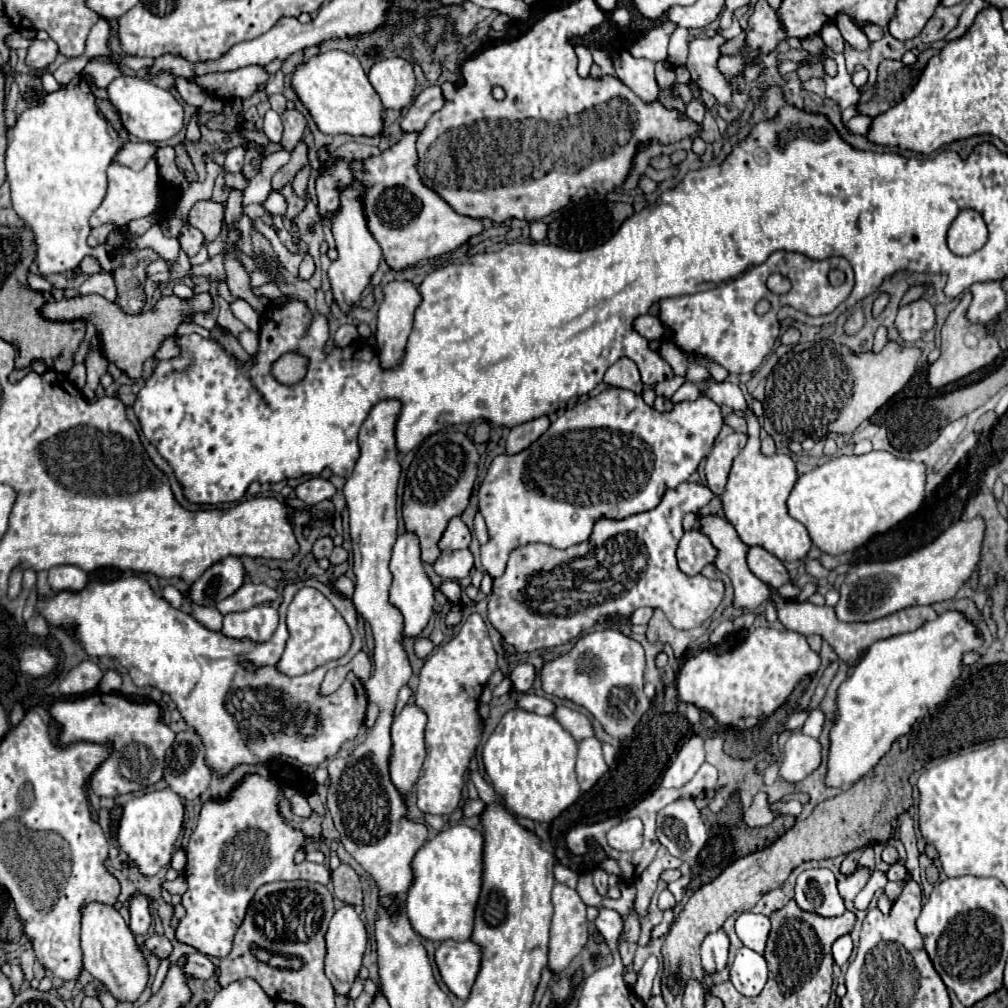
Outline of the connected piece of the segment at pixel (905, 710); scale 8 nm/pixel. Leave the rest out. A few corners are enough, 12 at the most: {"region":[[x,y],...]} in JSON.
{"region":[[947,610],[877,640],[839,686],[829,786],[945,701],[977,626]]}

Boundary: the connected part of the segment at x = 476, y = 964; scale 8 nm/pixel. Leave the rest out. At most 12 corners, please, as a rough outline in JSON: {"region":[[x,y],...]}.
{"region":[[445,940],[435,962],[449,990],[465,1000],[481,970],[473,940]]}

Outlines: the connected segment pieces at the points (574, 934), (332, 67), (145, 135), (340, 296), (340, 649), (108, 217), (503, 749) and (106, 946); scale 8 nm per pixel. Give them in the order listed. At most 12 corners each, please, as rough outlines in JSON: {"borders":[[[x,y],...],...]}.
{"borders":[[[557,882],[549,968],[561,972],[587,944],[585,904]],[[317,54],[293,88],[323,134],[385,134],[353,54]],[[147,78],[107,86],[125,130],[143,142],[185,126],[181,104]],[[363,186],[341,188],[331,220],[335,304],[349,314],[381,262]],[[315,588],[288,607],[291,636],[277,670],[313,672],[353,642],[343,616]],[[157,160],[139,172],[113,162],[93,228],[127,226],[179,198],[161,182]],[[509,710],[483,746],[495,792],[551,822],[581,794],[577,742]],[[111,904],[81,908],[83,968],[135,1002],[147,960]]]}

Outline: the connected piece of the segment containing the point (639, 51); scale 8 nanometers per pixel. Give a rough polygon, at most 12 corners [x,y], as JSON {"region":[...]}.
{"region":[[665,20],[637,38],[633,56],[667,60],[677,24]]}

